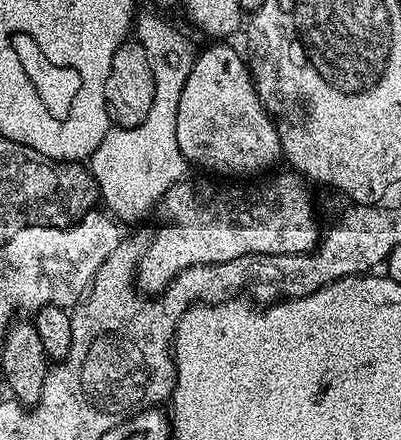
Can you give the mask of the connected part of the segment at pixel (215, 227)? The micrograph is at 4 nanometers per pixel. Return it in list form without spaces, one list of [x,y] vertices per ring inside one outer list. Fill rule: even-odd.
[[[288,174],[289,176],[277,176],[274,180],[265,180],[262,184],[253,184],[257,182],[233,182],[230,188],[225,188],[221,192],[221,188],[217,184],[208,184],[207,181],[201,180],[198,184],[180,185],[181,192],[185,195],[185,212],[181,212],[174,218],[170,224],[165,224],[153,236],[153,241],[147,244],[147,247],[141,253],[141,261],[137,263],[137,271],[135,273],[135,284],[142,293],[156,294],[161,292],[172,280],[174,280],[184,268],[191,266],[199,266],[200,264],[218,264],[219,262],[231,262],[235,258],[243,258],[244,256],[302,256],[304,252],[311,252],[317,247],[322,235],[322,225],[317,225],[317,216],[313,213],[313,200],[309,197],[306,181],[300,175]]]

